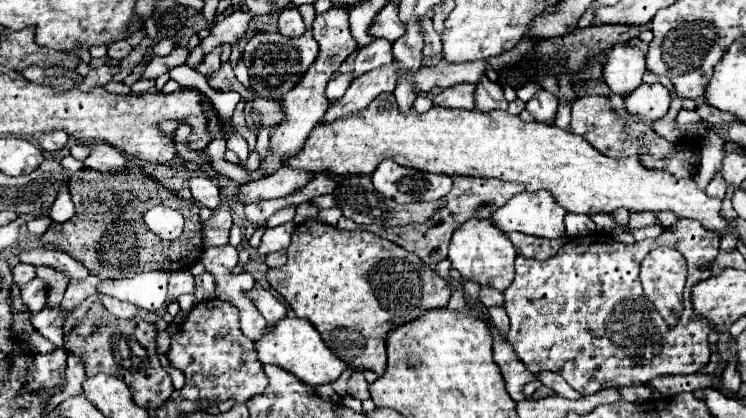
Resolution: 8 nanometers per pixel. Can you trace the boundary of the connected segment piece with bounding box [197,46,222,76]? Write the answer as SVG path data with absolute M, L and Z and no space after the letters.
M217 46L215 50L211 50L205 58L203 58L203 62L197 66L197 72L201 72L201 74L211 74L211 72L215 72L219 66L221 66L221 60L219 60L219 55L222 52L222 46Z

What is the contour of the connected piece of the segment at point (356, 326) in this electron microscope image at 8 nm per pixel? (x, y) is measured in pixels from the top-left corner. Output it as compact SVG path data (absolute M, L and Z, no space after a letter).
M307 220L305 224L295 228L291 244L287 248L287 264L281 268L271 268L267 272L267 280L271 288L289 302L299 318L307 318L319 330L323 342L335 356L339 356L353 368L373 370L379 376L387 366L387 334L395 330L395 326L403 326L405 322L421 318L425 310L445 308L451 298L451 286L447 284L447 280L443 280L415 254L389 240L383 240L373 232L347 232L329 224L321 224L319 220Z

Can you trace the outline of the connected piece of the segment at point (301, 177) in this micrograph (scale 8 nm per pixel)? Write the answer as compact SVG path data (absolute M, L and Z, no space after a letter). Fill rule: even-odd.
M281 166L277 172L273 172L267 178L243 184L237 192L237 202L251 204L251 202L259 202L259 200L283 198L283 196L289 196L289 194L301 190L313 178L315 178L315 174L309 174L305 170Z

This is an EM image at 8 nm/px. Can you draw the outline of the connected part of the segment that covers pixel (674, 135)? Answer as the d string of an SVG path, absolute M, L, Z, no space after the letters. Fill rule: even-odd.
M673 94L671 108L669 108L667 116L653 124L653 130L655 130L657 134L661 134L665 140L671 140L671 142L677 142L677 140L681 138L681 126L675 122L677 112L681 110L681 100L683 100L683 98L679 98L679 96L675 96L675 94Z

